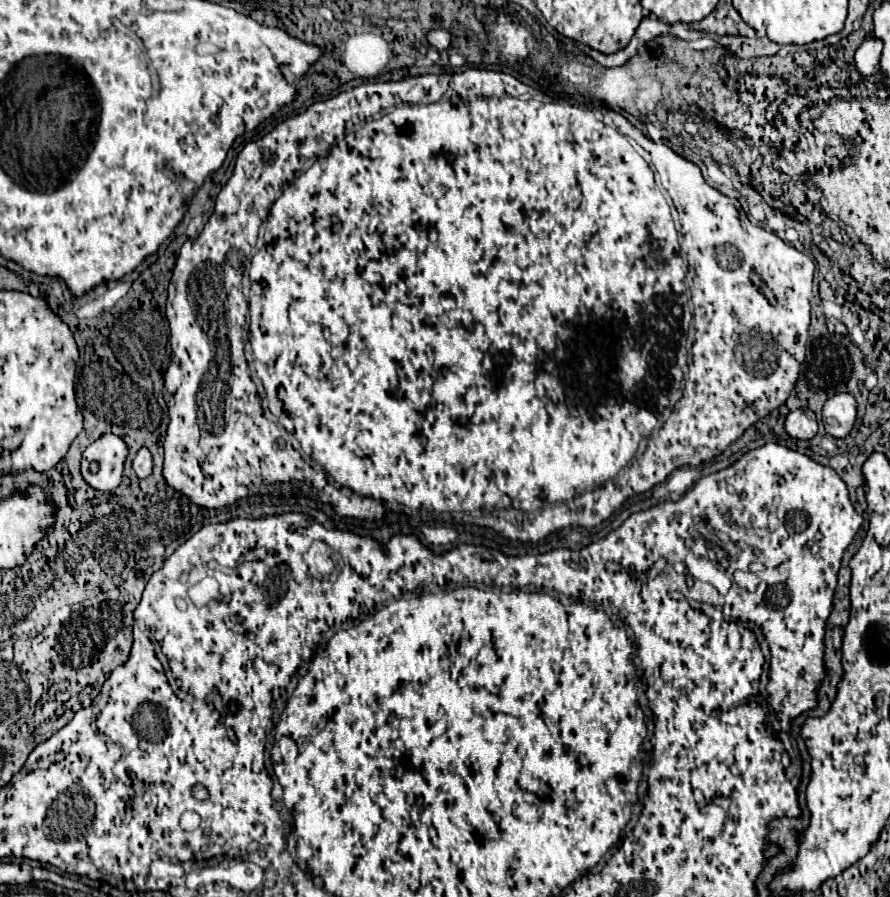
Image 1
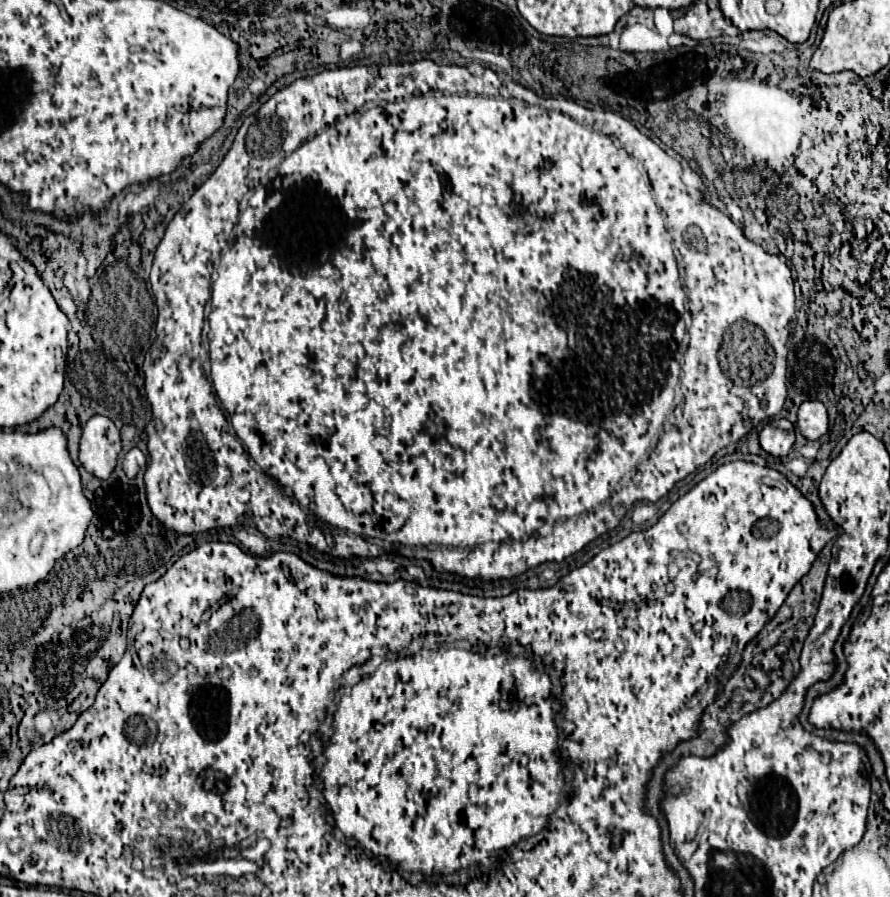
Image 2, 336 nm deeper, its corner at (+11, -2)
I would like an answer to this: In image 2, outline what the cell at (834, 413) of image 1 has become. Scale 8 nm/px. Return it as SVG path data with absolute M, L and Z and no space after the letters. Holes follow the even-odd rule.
M819 400L803 402L797 414L797 428L807 440L819 440L829 428L825 406Z

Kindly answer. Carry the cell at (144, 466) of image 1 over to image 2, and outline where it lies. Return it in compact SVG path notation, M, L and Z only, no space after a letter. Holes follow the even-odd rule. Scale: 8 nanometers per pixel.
M131 448L123 458L123 470L129 478L135 478L135 474L145 466L145 456L139 448Z

